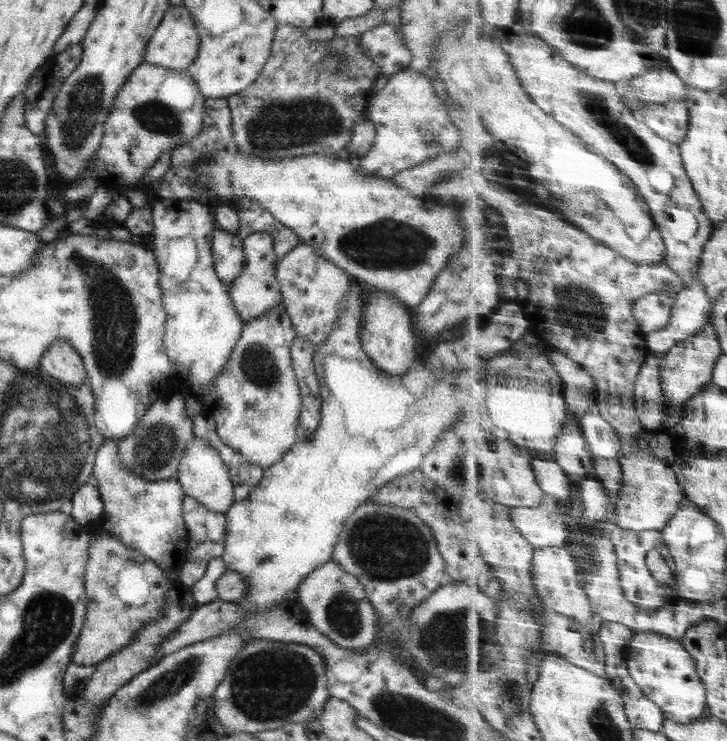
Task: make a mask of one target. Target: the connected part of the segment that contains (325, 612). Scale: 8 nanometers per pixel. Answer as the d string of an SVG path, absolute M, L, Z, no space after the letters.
M331 559L306 575L298 585L295 599L306 610L314 628L342 648L362 650L376 638L379 620L370 599L366 598L364 586L336 560Z

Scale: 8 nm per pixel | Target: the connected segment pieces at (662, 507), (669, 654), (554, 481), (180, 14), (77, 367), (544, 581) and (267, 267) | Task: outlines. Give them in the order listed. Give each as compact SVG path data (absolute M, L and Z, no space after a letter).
M633 449L626 450L621 460L625 473L624 486L617 505L617 523L623 529L635 531L662 531L687 500L686 492L673 464L650 454L638 454Z
M640 631L626 649L626 662L638 686L666 711L666 718L689 725L708 716L709 690L698 670L697 658L682 640L658 631Z
M536 457L533 459L533 468L538 476L540 486L551 494L555 501L568 503L572 500L572 488L570 488L570 478L564 468L556 462L556 459L544 459Z
M183 4L170 5L146 44L144 62L171 69L187 69L198 56L200 37L195 19Z
M57 340L45 350L37 371L76 387L86 380L82 356L66 340Z
M569 545L537 549L534 558L534 583L548 610L570 616L583 625L588 624L594 618L593 602L585 587L582 586L576 556Z
M257 232L246 236L243 240L245 265L238 277L230 283L227 291L235 306L236 312L244 322L255 319L266 313L270 307L278 305L282 300L280 284L276 280L278 257L274 252L273 238L270 233Z

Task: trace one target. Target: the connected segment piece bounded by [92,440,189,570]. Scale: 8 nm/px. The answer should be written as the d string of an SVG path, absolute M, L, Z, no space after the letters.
M105 441L98 449L94 449L94 452L96 458L92 474L97 479L95 488L100 494L102 503L104 503L104 512L102 512L102 518L98 523L92 526L92 532L95 532L95 534L108 533L108 535L120 539L126 547L142 553L142 555L154 561L162 570L181 568L186 562L187 553L189 552L188 533L182 518L182 500L186 495L182 490L182 485L177 480L170 479L148 482L144 478L131 474L120 463L116 441Z

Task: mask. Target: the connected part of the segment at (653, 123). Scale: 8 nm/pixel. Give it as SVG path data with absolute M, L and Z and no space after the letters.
M666 101L650 103L640 114L651 130L662 138L681 145L688 137L690 127L690 108L686 101Z

